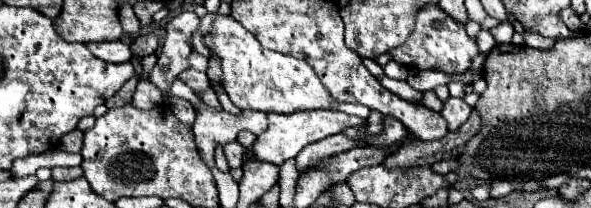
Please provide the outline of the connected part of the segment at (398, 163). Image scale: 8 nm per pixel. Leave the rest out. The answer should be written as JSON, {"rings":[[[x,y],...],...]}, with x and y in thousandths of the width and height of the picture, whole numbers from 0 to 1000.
{"rings":[[[799,524],[792,582],[772,630],[772,639],[758,639],[751,668],[741,678],[714,678],[714,668],[701,668],[697,688],[677,707],[667,745],[653,755],[650,803],[677,803],[677,813],[690,813],[690,803],[707,803],[707,793],[731,793],[748,774],[765,716],[778,716],[788,697],[788,678],[795,659],[802,659],[812,630],[812,553],[805,524]]]}

